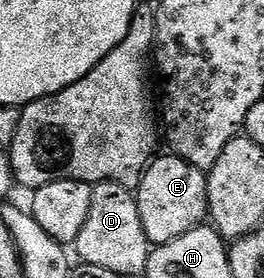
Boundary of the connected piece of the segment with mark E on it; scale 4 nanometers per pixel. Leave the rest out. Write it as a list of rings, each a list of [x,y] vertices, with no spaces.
[[[159,156],[152,161],[137,187],[141,224],[145,224],[145,236],[152,247],[164,246],[177,240],[177,236],[185,236],[185,232],[204,225],[209,214],[207,174],[185,160],[166,157]]]

